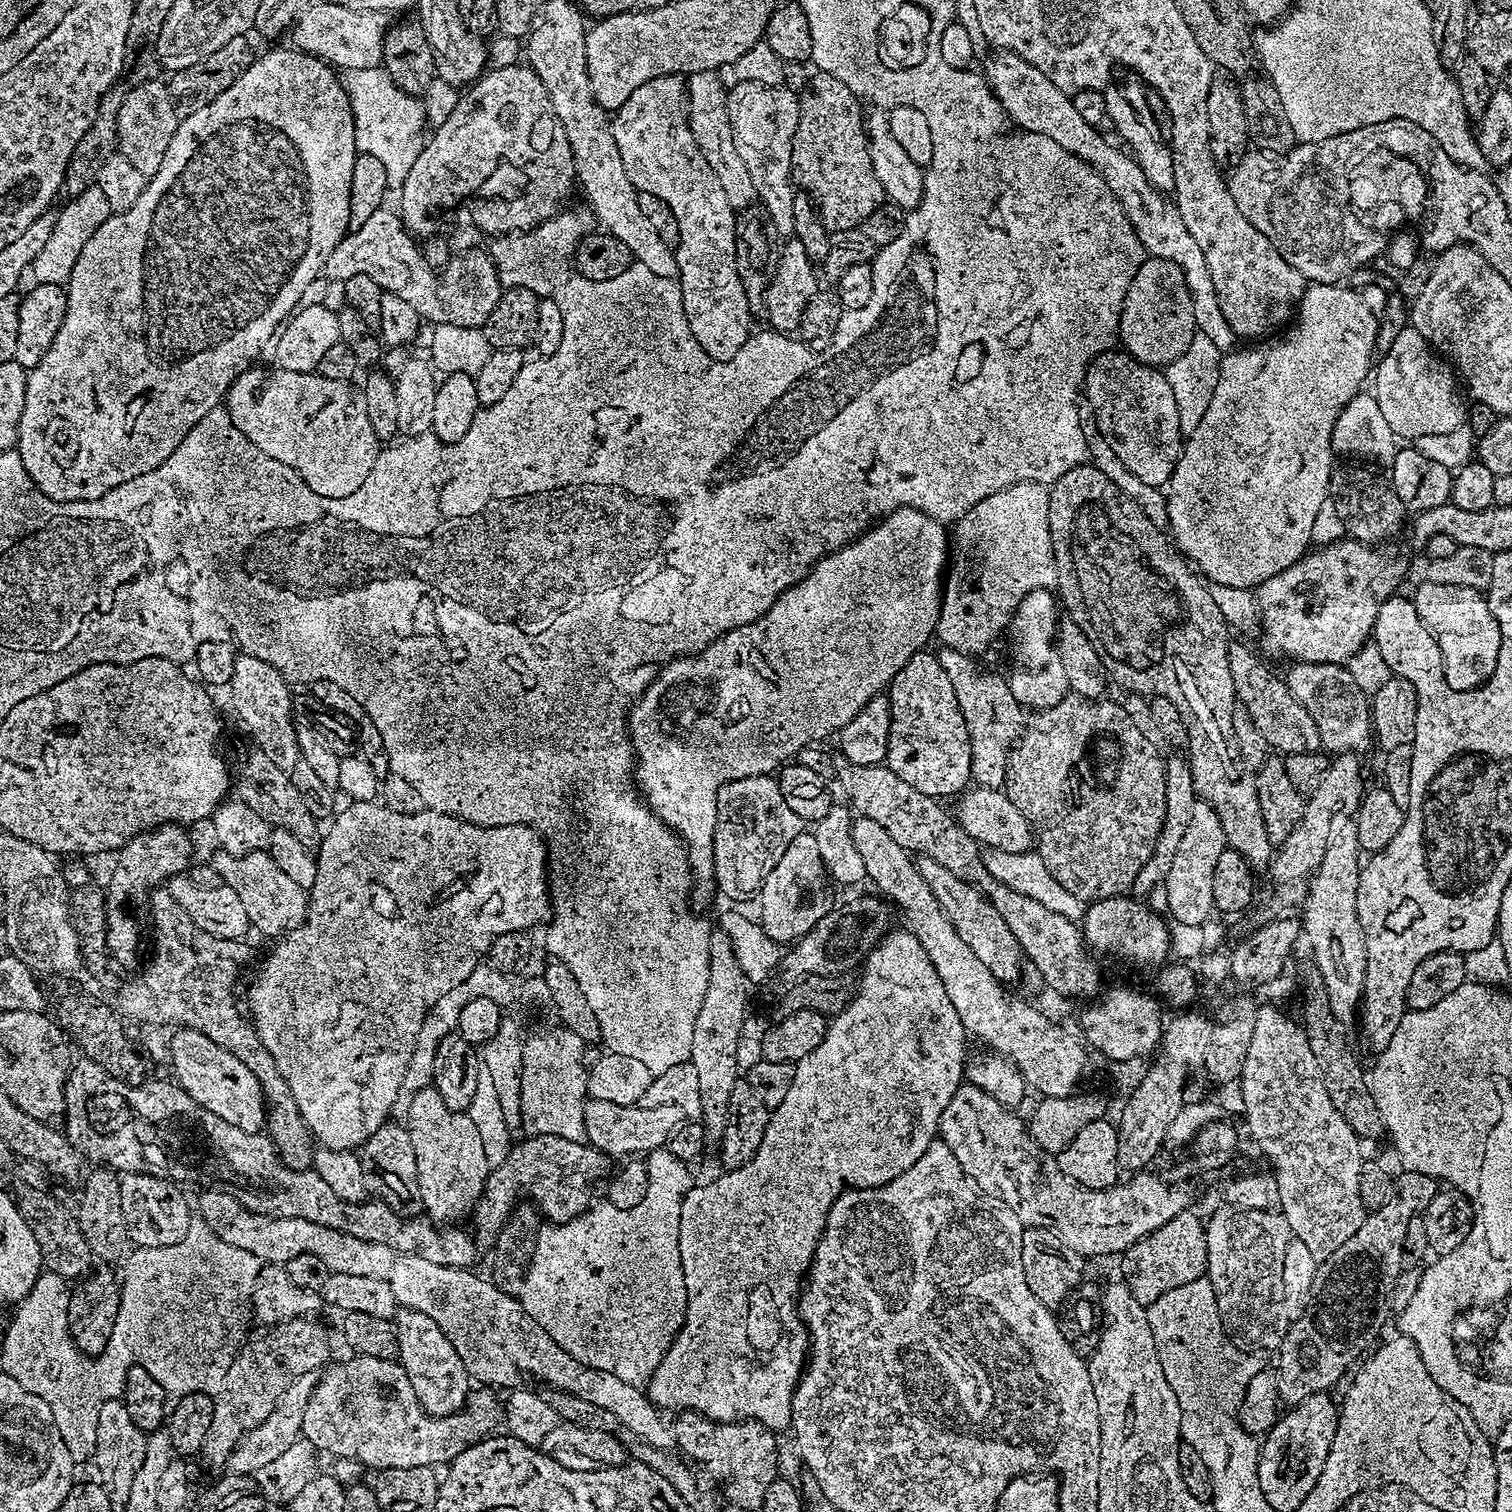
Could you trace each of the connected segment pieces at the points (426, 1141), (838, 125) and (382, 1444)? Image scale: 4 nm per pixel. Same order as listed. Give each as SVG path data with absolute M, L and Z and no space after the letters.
M431 1086L414 1094L406 1127L410 1142L414 1142L414 1158L418 1158L424 1212L436 1222L460 1222L471 1208L473 1211L479 1205L488 1184L490 1167L477 1127L467 1114L450 1110L442 1102L442 1094Z
M817 70L813 80L800 96L800 113L798 114L798 130L794 130L792 143L792 179L804 192L811 196L820 215L820 220L832 232L858 228L860 223L880 205L885 203L886 197L882 190L882 182L878 182L874 174L874 165L870 160L870 146L868 135L864 129L865 109L862 107L861 97L852 91L851 86L842 82L829 72Z
M353 1355L345 1364L333 1363L323 1373L304 1412L301 1428L303 1439L314 1444L320 1454L329 1452L344 1460L357 1460L368 1468L436 1468L448 1466L456 1455L470 1445L493 1435L496 1423L502 1420L502 1400L495 1391L476 1390L460 1411L449 1416L432 1416L420 1405L418 1394L410 1384L406 1370L396 1360L383 1360Z

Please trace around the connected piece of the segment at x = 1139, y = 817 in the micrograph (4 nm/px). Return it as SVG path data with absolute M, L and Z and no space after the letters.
M1070 694L1062 702L1058 702L1058 706L1050 706L1041 712L1032 712L1027 717L1023 732L1019 733L1014 747L1008 753L1003 787L1010 802L1014 802L1014 806L1018 806L1020 813L1028 819L1034 837L1035 851L1040 853L1046 870L1050 870L1050 874L1054 874L1059 884L1066 886L1066 890L1070 890L1074 898L1095 902L1131 893L1134 878L1138 878L1138 872L1154 854L1154 846L1158 842L1159 832L1166 818L1166 760L1164 756L1160 757L1156 747L1157 741L1146 738L1146 734L1142 734L1142 730L1138 730L1138 726L1134 726L1134 722L1126 718L1126 710L1122 710L1122 706L1118 706L1111 698L1087 700Z

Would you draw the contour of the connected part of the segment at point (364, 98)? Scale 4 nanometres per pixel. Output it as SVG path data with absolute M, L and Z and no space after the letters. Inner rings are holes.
M383 67L353 68L342 76L354 114L356 147L360 152L374 154L386 166L389 189L399 190L406 182L406 174L414 167L418 154L424 149L424 100L406 94L390 79Z

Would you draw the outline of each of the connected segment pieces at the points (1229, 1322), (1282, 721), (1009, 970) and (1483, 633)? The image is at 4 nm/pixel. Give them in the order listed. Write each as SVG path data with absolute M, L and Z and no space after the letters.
M1224 1210L1228 1212L1216 1212L1212 1217L1206 1220L1205 1227L1205 1240L1206 1240L1206 1258L1208 1259L1208 1268L1206 1273L1206 1278L1208 1281L1212 1283L1214 1286L1214 1298L1218 1302L1218 1314L1220 1315L1220 1321L1222 1322L1222 1326L1224 1327L1224 1331L1228 1333L1229 1336L1232 1337L1233 1341L1237 1345L1243 1346L1248 1350L1256 1350L1252 1348L1272 1348L1272 1350L1279 1349L1280 1343L1282 1342L1282 1338L1286 1338L1286 1330L1288 1329L1288 1325L1290 1321L1286 1318L1286 1306L1284 1305L1284 1291L1282 1290L1282 1265L1286 1263L1286 1246L1290 1246L1290 1242L1294 1239L1292 1235L1292 1231L1290 1230L1290 1226L1286 1222L1286 1218L1284 1217L1284 1213L1279 1210L1273 1210L1270 1212L1246 1212L1243 1210Z
M1229 643L1228 653L1230 654L1230 674L1234 677L1236 687L1236 699L1239 704L1246 706L1250 718L1254 718L1254 726L1258 726L1258 734L1266 738L1269 749L1276 751L1277 748L1280 751L1277 753L1284 756L1321 751L1318 726L1314 726L1314 718L1310 716L1310 710L1306 710L1306 706L1302 706L1302 702L1298 702L1298 698L1288 689L1287 679L1280 677L1279 680L1244 644Z
M921 856L918 865L922 878L926 878L926 886L930 886L938 906L942 906L946 918L950 918L954 930L958 930L962 942L966 942L966 946L974 950L974 955L990 969L990 974L994 974L996 980L1012 986L1020 976L1022 953L1018 946L1018 938L1014 938L1014 933L1010 926L1006 926L1002 914L994 910L994 906L983 892L978 891L970 882L962 882L962 878L950 874L946 866L938 866L934 858Z
M1424 580L1415 585L1410 597L1424 625L1438 642L1444 663L1444 681L1456 692L1478 688L1494 674L1500 649L1500 627L1484 592L1466 586L1442 586Z

